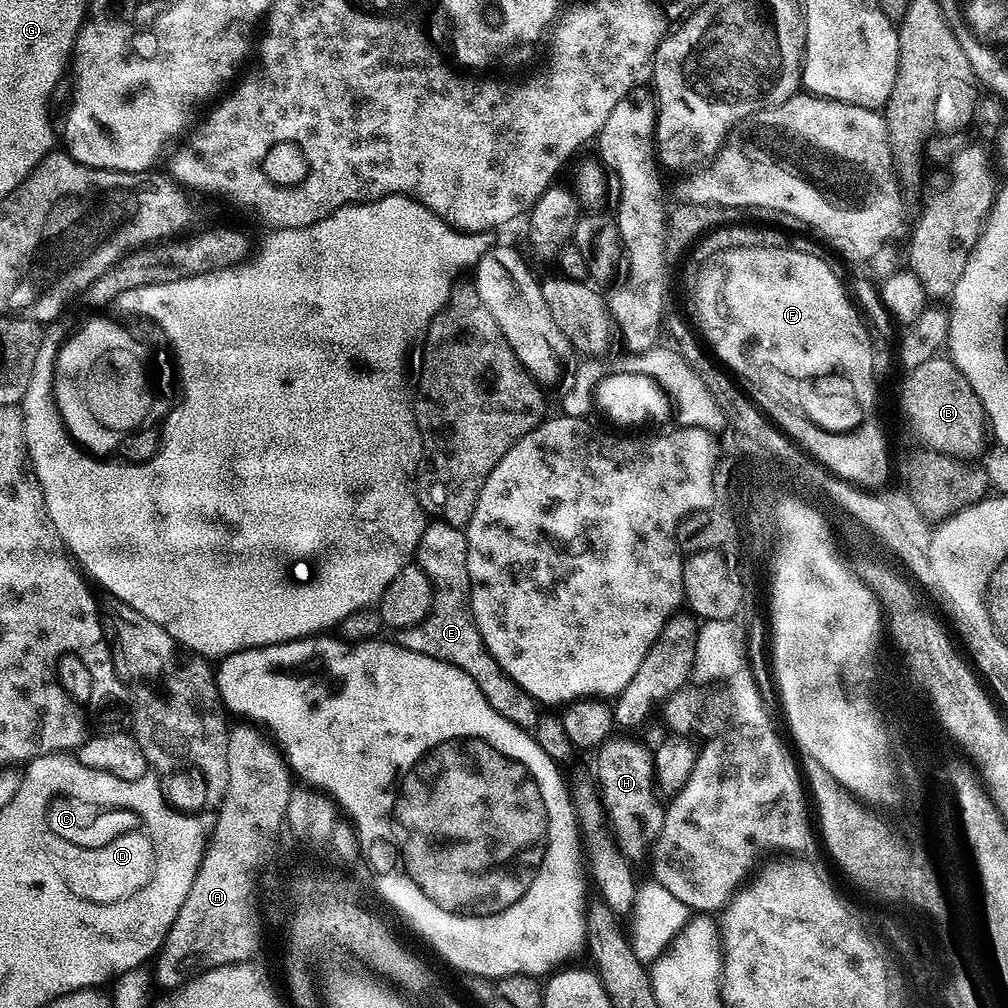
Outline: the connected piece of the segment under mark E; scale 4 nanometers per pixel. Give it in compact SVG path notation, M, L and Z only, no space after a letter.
M439 518L425 523L424 533L416 546L414 563L433 586L432 605L420 623L401 628L395 633L395 643L406 650L414 650L418 654L426 654L430 658L458 666L458 670L474 678L486 702L490 702L490 706L494 706L502 718L514 722L519 728L535 729L538 715L535 701L505 674L502 666L498 666L496 659L486 650L482 634L472 616L470 574L466 570L467 545L468 537L464 528L455 528Z

